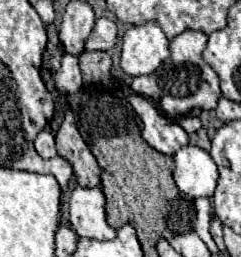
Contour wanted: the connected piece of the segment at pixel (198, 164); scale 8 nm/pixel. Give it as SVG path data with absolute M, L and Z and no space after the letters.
M187 144L173 154L173 162L173 178L181 192L185 192L189 198L213 196L219 174L209 152L201 150L195 144Z

